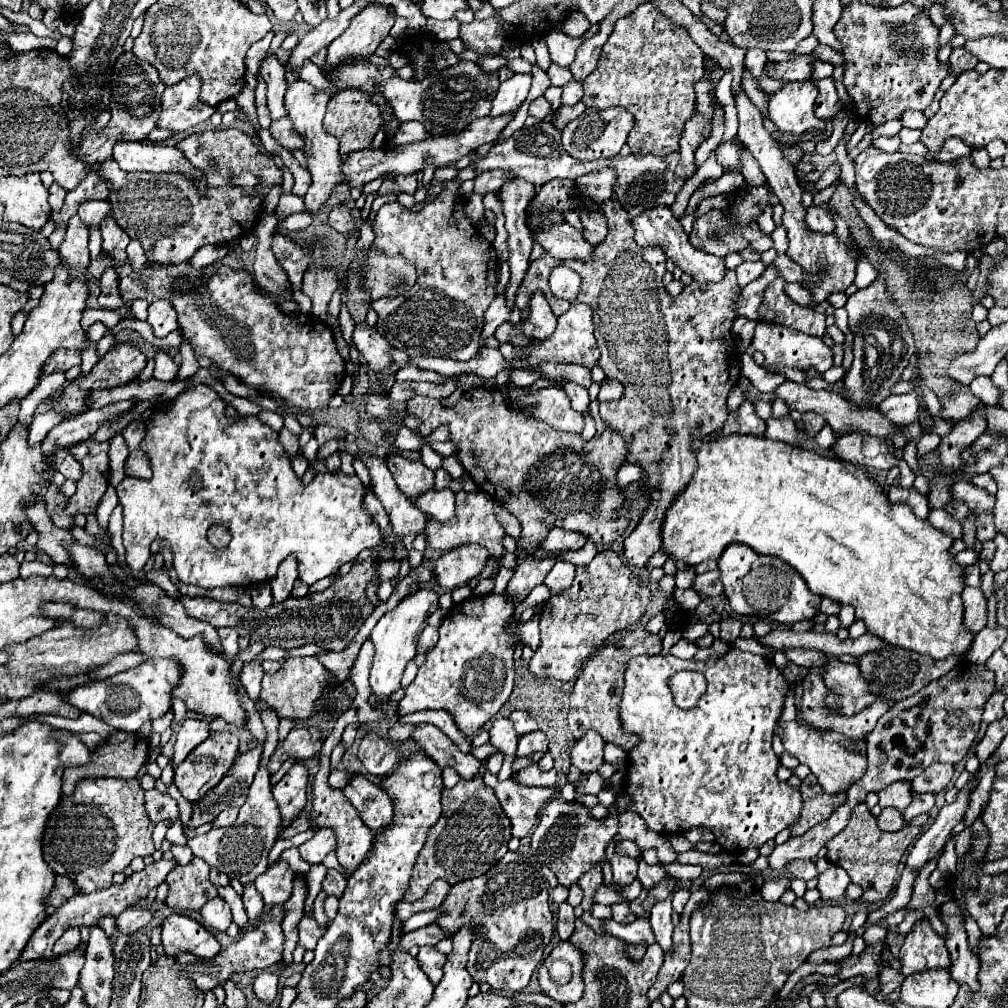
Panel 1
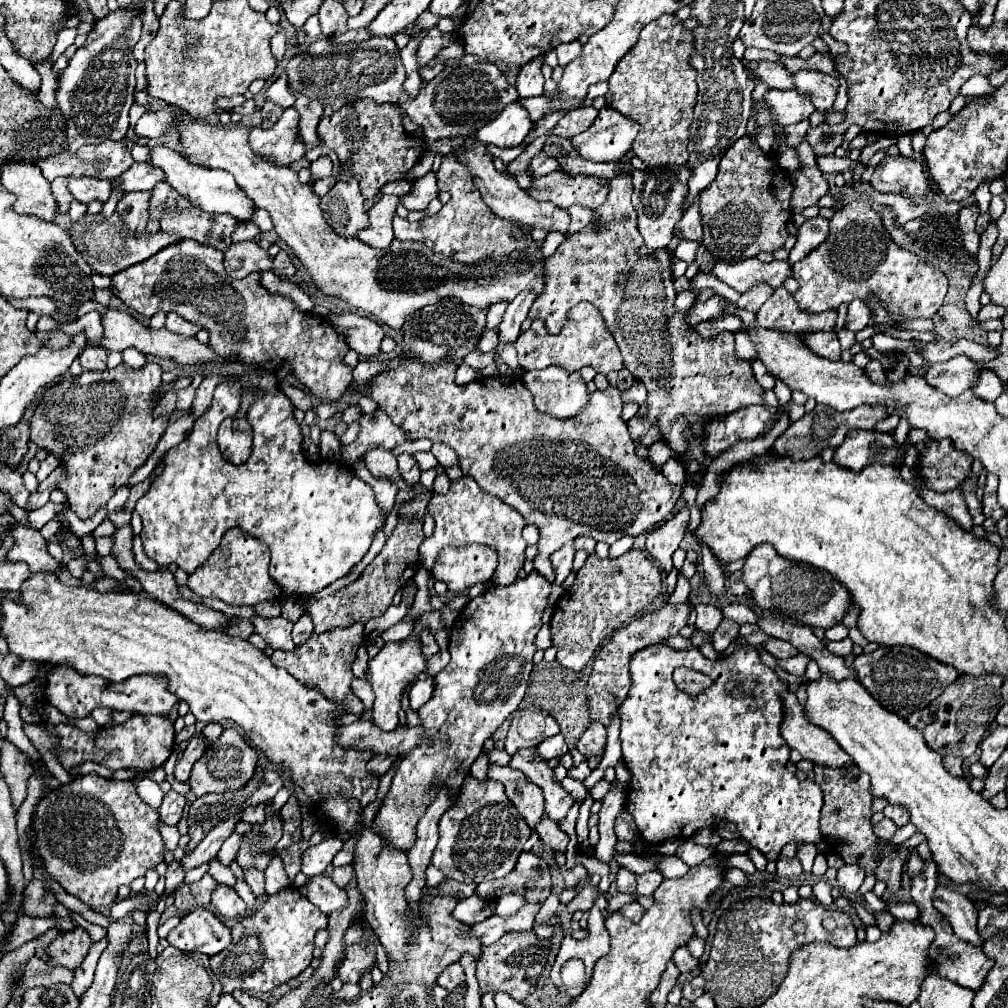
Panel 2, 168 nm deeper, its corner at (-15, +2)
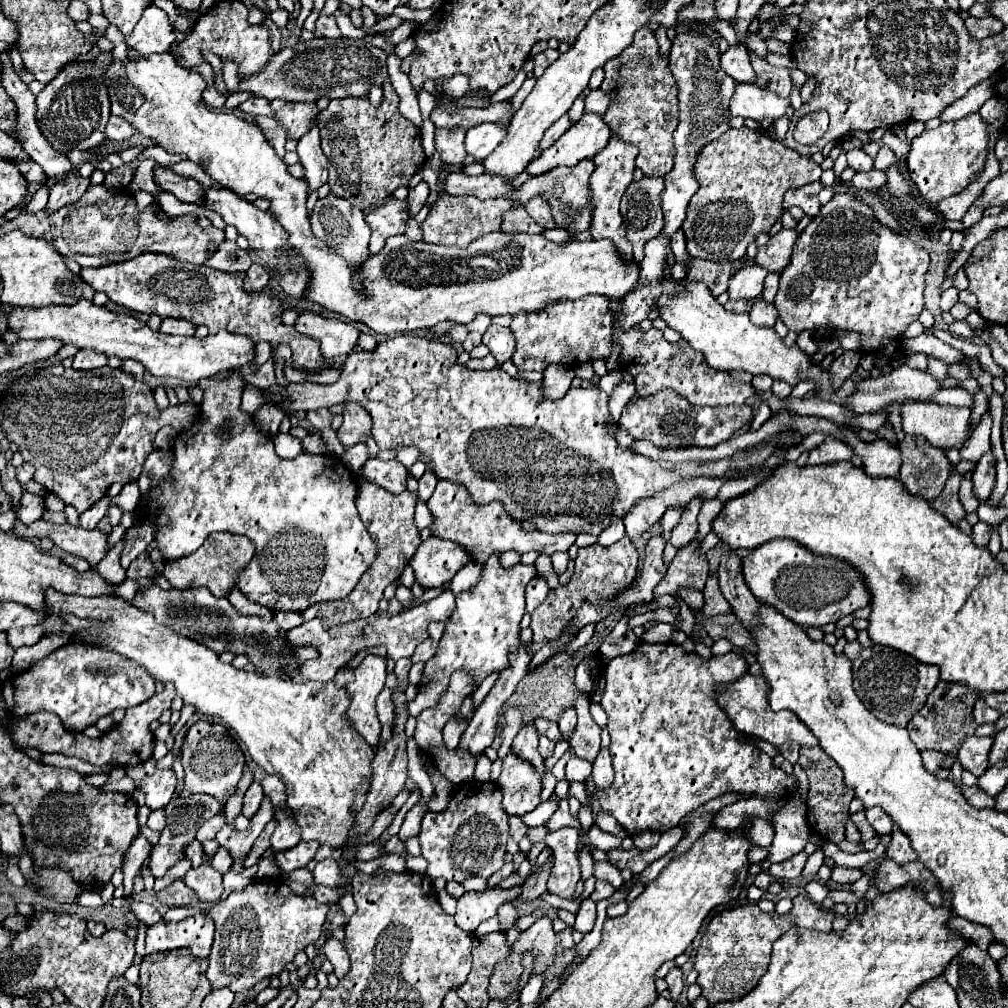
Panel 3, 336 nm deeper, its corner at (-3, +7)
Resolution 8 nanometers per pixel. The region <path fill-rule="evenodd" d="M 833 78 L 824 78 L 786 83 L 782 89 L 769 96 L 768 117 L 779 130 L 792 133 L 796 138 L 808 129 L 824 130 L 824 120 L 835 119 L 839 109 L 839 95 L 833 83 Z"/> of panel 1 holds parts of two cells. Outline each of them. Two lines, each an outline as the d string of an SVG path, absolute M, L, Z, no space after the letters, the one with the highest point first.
M812 78L786 83L777 93L769 96L768 117L779 130L792 133L796 138L808 129L824 130L826 127L824 120L819 120L814 112L817 96L818 87Z
M833 78L816 80L818 96L815 101L814 112L819 120L835 119L839 109L839 95L833 83Z

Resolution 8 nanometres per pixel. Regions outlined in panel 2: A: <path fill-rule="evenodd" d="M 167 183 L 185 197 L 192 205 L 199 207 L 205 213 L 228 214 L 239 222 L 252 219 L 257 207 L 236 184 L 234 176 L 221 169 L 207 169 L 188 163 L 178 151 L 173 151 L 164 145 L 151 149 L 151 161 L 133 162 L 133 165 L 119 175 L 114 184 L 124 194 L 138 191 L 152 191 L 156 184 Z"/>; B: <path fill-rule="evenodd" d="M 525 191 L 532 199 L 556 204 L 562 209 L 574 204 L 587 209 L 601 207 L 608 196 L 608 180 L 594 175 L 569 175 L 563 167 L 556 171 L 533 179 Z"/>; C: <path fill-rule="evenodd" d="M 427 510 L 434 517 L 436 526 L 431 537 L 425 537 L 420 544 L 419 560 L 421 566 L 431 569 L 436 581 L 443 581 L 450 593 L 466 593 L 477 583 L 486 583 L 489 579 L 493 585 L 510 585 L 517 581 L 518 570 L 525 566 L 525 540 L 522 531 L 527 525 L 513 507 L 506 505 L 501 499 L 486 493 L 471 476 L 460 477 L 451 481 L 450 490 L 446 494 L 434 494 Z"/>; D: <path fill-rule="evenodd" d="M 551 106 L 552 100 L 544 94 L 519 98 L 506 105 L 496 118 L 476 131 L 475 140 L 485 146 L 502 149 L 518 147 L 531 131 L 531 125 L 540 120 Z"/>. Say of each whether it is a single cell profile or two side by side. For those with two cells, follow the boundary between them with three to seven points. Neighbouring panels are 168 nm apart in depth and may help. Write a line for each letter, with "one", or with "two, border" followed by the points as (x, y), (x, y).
A: two, border (149, 161), (164, 175), (166, 182)
B: one
C: two, border (431, 568), (446, 545), (479, 543), (490, 546), (496, 553), (497, 563), (490, 579)
D: two, border (519, 100), (526, 112), (532, 124)

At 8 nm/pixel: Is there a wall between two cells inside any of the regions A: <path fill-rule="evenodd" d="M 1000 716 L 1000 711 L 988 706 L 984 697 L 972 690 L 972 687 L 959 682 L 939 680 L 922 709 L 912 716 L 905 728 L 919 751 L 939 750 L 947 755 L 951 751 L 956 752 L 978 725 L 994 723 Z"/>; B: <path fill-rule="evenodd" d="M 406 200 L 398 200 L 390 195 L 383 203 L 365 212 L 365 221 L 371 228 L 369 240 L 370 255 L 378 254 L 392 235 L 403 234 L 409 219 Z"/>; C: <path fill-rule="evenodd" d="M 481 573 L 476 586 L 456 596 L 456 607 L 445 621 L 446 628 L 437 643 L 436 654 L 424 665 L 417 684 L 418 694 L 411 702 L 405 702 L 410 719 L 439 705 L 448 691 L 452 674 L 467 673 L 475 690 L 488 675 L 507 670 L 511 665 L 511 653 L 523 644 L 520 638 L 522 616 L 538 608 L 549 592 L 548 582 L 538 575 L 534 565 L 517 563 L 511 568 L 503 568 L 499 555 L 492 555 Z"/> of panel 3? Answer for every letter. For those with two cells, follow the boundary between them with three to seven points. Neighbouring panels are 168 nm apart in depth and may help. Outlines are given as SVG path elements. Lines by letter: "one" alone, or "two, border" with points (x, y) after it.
A: two, border (981, 696), (973, 705), (972, 710), (973, 719), (978, 724)
B: one
C: two, border (537, 575), (526, 586), (524, 597), (525, 609), (527, 611)

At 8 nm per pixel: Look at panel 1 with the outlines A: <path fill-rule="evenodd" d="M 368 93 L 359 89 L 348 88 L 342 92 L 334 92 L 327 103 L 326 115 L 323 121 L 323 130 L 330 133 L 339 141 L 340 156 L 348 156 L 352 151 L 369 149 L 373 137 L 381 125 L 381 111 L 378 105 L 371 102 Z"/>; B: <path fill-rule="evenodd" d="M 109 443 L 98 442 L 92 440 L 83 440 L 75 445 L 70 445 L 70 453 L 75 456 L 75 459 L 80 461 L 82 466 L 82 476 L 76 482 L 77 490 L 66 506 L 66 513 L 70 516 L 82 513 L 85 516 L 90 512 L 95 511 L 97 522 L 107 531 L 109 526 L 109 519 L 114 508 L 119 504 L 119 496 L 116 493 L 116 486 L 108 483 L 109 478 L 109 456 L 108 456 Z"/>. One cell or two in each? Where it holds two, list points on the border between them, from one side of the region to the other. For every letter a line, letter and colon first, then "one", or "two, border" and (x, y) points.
A: one
B: two, border (108, 483), (101, 497), (94, 510)

